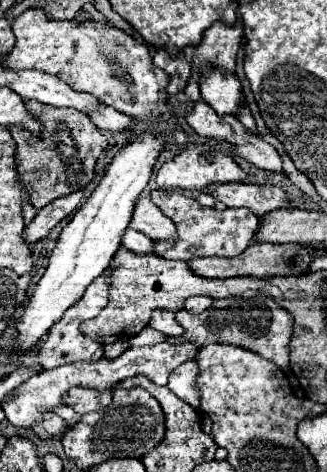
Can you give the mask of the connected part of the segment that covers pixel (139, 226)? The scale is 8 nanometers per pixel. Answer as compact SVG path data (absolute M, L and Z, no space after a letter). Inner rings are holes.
M140 197L136 201L136 209L134 209L130 227L148 235L152 241L168 241L178 235L174 221L166 217L158 209L158 205L154 205L154 201L150 201L148 197Z

